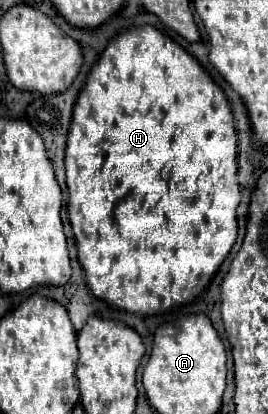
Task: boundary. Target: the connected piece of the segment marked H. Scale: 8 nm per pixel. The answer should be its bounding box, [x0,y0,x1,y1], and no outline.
[65,27,241,315]

